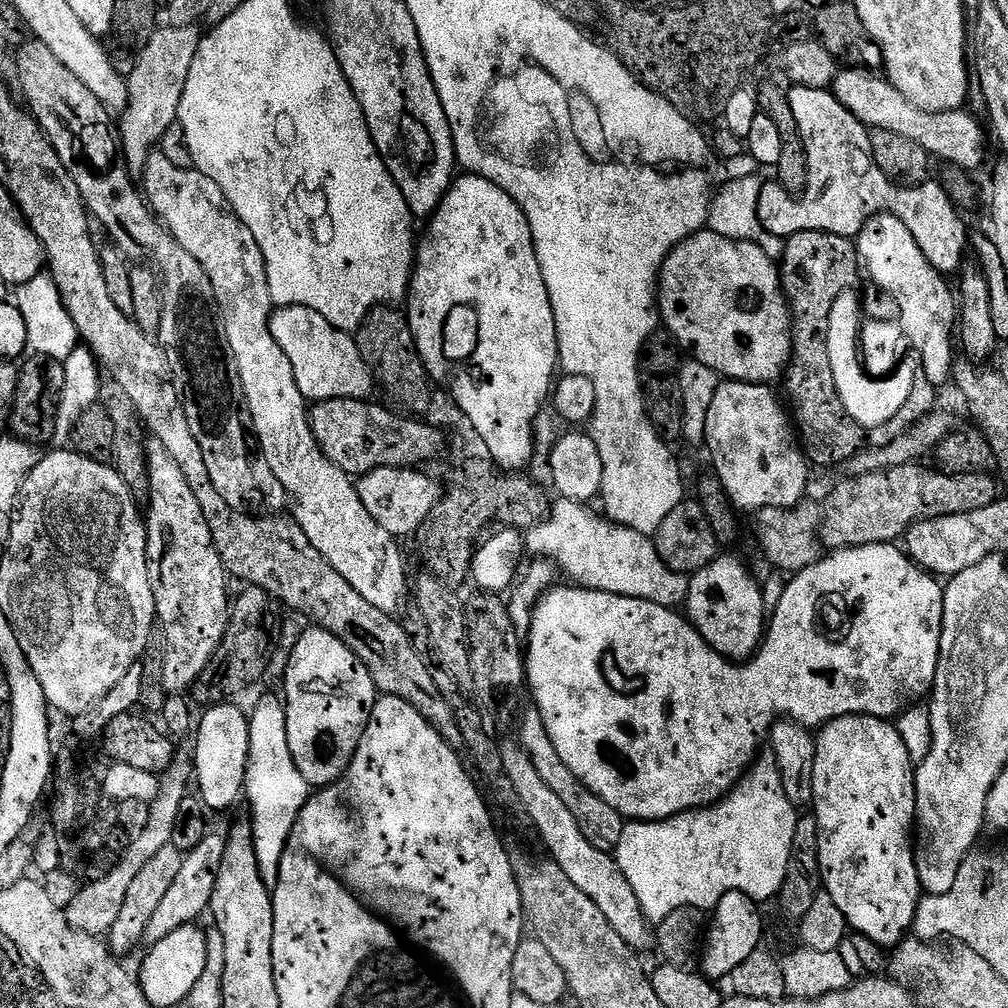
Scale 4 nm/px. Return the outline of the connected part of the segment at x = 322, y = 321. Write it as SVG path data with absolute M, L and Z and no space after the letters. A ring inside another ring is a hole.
M276 308L268 321L274 342L282 346L282 354L290 362L294 370L294 382L298 382L298 390L303 394L305 401L319 402L321 400L368 400L371 397L374 381L372 372L362 362L362 354L358 354L355 339L341 328L335 328L322 314L309 308Z

